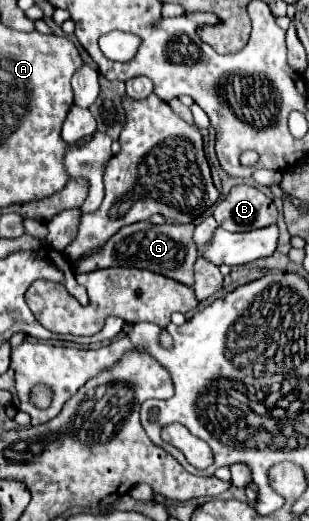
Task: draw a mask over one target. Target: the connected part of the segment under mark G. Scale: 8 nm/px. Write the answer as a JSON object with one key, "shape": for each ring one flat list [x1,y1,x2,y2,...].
{"shape":[[136,222,130,226,124,226,118,234,114,234,102,252,98,252,94,258,76,260,74,270,76,272,92,272,98,268,110,268,110,266,132,266,132,268,144,268,156,274,162,274,166,278,178,280,186,286,194,284,194,272,192,266,196,262,196,244,192,240,194,224,162,224,154,226,150,222]]}

